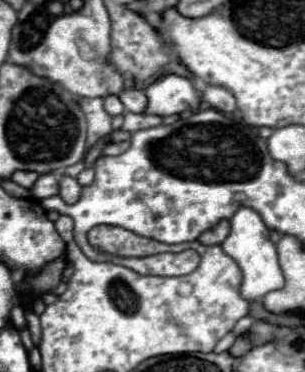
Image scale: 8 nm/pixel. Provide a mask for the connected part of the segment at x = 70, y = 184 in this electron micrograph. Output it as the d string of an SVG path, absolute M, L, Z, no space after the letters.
M64 175L60 179L60 197L66 201L66 203L76 203L76 199L80 197L80 185L74 177L68 177Z

